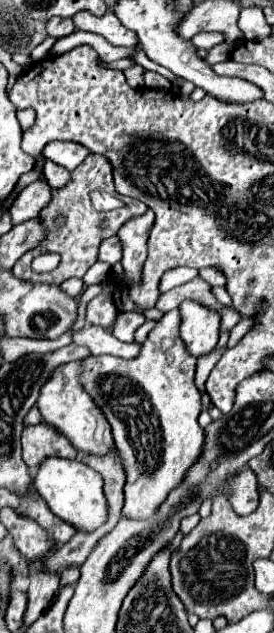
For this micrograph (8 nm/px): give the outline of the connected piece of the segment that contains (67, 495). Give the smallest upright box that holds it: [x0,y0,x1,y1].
[33,456,107,532]

